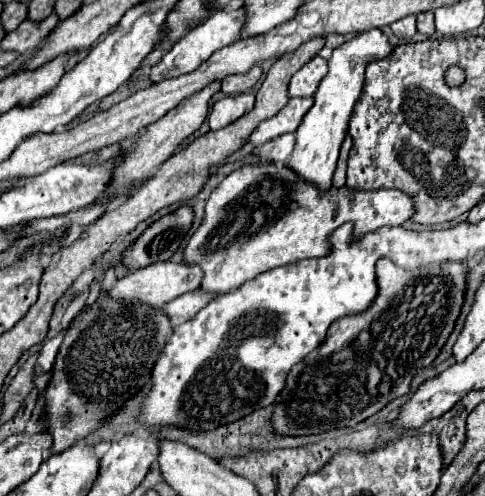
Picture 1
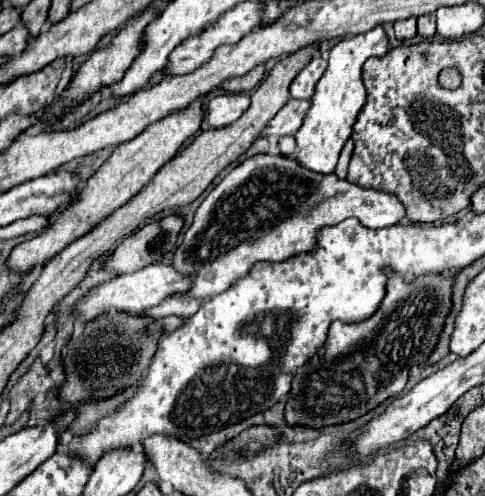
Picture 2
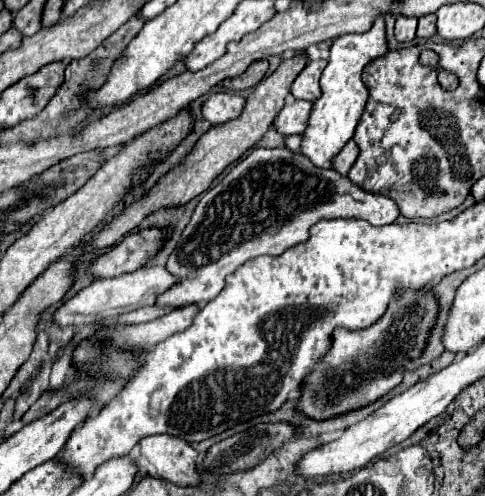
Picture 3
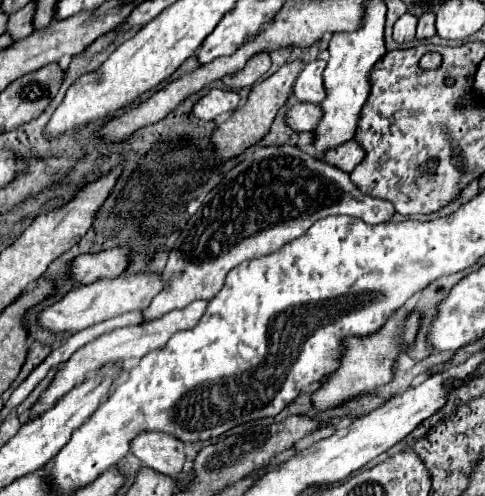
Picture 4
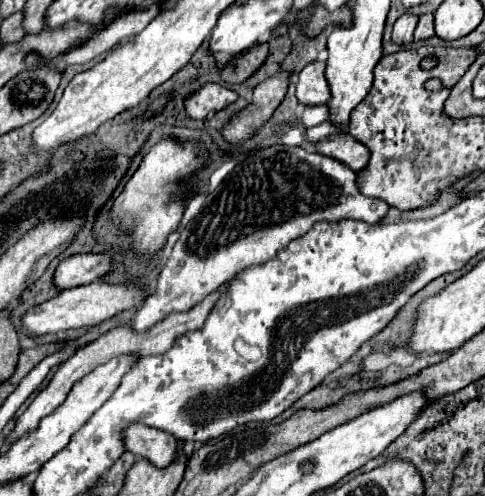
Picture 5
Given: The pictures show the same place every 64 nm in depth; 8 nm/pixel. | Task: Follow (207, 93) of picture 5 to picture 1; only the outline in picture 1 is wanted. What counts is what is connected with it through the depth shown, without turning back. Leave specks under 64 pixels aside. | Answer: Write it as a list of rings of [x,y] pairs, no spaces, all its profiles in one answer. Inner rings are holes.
[[[244,92],[244,94],[236,94],[236,96],[224,96],[222,100],[218,100],[212,106],[212,112],[208,116],[210,130],[218,130],[218,128],[224,128],[224,126],[232,124],[234,120],[238,120],[240,116],[250,112],[254,108],[254,102],[256,102],[254,92]]]

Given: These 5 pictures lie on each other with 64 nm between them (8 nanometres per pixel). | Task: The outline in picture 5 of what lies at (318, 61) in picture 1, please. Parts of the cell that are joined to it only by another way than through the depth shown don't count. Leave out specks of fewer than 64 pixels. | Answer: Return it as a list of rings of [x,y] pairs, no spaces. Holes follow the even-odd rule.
[[[310,62],[298,74],[296,98],[300,104],[326,104],[330,100],[330,88],[324,78],[326,62]]]

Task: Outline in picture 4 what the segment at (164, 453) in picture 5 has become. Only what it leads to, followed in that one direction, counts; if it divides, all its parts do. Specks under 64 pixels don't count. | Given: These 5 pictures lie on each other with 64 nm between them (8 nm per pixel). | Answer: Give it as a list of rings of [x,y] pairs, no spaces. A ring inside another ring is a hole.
[[[142,432],[132,440],[132,454],[136,454],[148,468],[178,478],[184,472],[184,442],[162,432]]]

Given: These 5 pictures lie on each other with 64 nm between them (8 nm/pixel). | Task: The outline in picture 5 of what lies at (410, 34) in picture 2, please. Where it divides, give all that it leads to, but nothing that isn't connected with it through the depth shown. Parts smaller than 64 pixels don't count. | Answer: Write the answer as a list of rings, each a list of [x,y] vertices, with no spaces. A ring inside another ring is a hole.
[[[402,14],[396,22],[394,22],[394,30],[392,30],[392,40],[400,46],[404,44],[410,44],[412,42],[412,34],[414,34],[414,28],[418,24],[418,16],[414,14]]]

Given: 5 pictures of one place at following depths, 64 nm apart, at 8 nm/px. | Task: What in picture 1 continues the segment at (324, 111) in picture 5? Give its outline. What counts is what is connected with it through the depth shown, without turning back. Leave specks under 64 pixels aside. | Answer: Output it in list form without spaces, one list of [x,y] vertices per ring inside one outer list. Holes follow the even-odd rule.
[[[290,98],[290,102],[288,102],[276,116],[264,120],[264,122],[250,134],[248,142],[250,142],[252,146],[260,146],[260,144],[264,144],[264,142],[268,142],[268,140],[274,140],[274,138],[280,136],[280,134],[294,132],[294,130],[300,126],[304,114],[312,108],[312,104],[314,104],[314,98]]]

